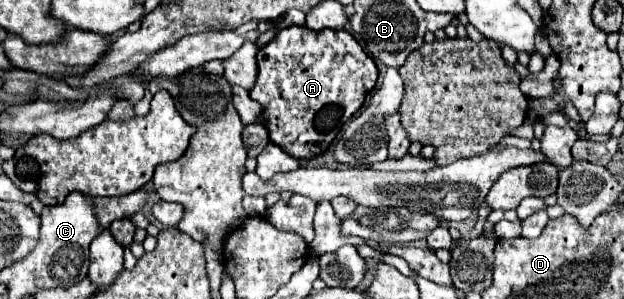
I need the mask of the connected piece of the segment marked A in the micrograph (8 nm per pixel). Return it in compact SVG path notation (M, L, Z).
M288 26L258 50L258 80L250 92L250 98L264 106L264 124L274 144L294 158L314 158L328 150L340 128L364 104L364 98L368 90L376 86L376 80L378 68L374 60L362 50L350 32L312 32L306 26Z

